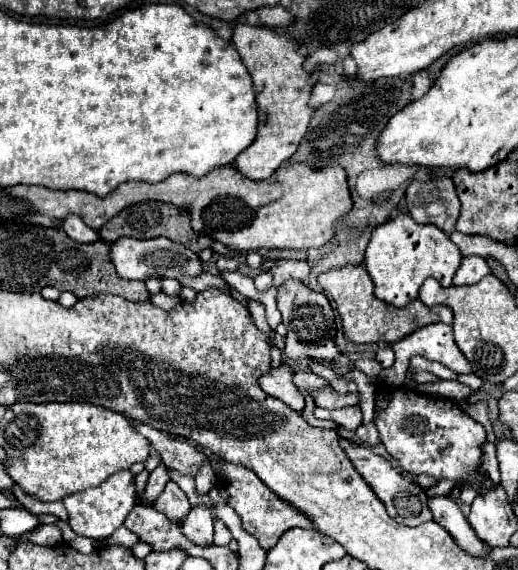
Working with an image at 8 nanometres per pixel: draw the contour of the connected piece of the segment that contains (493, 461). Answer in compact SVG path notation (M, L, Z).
M488 442L484 448L482 469L494 481L500 483L499 464L496 456L496 448L494 443Z

